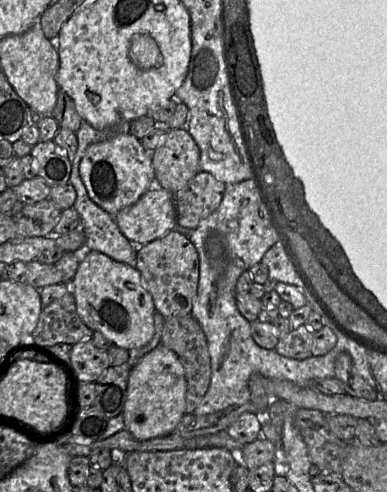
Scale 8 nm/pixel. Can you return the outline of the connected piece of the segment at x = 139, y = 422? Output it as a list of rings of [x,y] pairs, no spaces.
[[[162,343],[143,356],[132,368],[123,409],[124,429],[139,440],[173,433],[186,414],[187,381],[177,354]]]

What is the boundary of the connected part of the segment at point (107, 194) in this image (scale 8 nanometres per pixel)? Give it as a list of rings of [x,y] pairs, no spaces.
[[[129,133],[88,146],[80,162],[79,172],[89,198],[112,216],[136,203],[156,184],[152,153],[146,151],[140,140]]]

